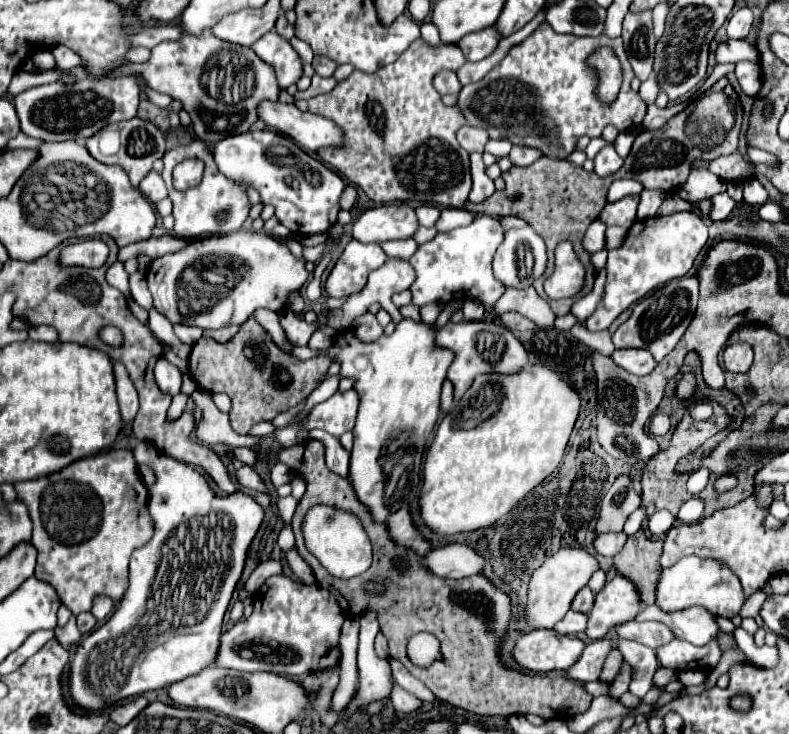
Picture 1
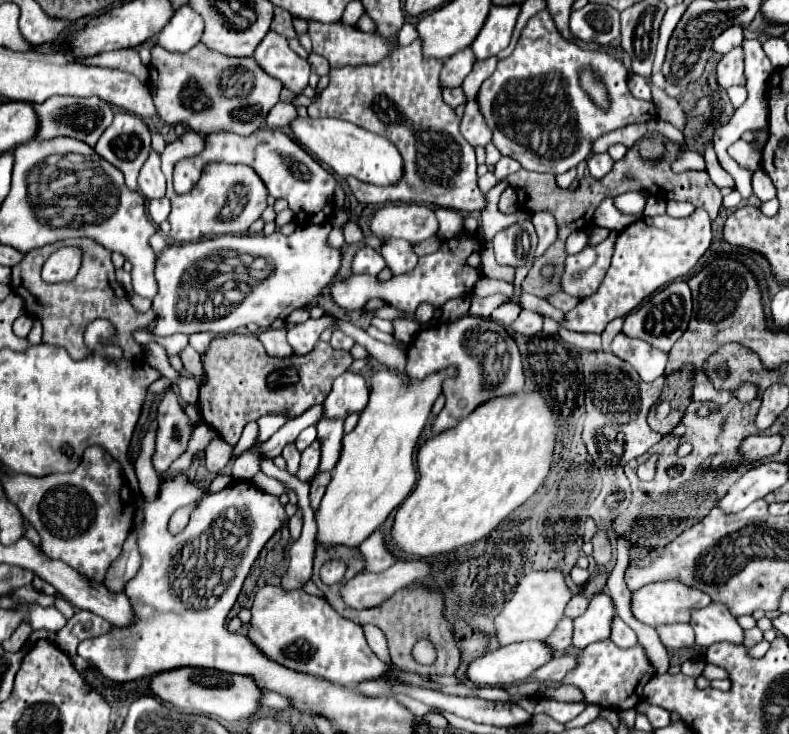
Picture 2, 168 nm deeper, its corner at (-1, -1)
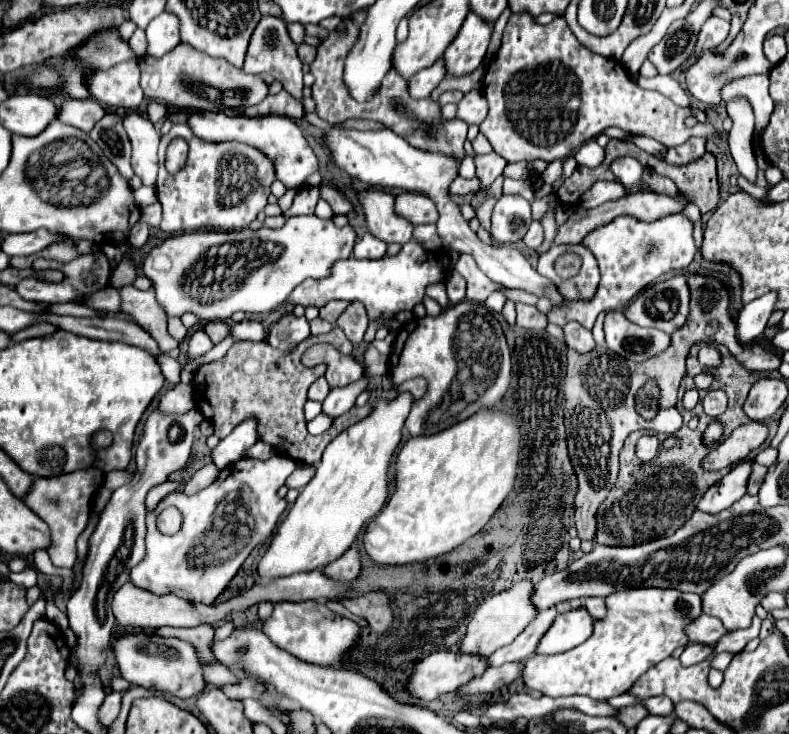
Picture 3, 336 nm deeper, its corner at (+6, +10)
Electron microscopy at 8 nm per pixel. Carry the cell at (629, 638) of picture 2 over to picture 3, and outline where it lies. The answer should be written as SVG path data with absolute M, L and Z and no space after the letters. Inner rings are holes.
M588 597L584 599L584 607L588 609L588 613L594 617L594 619L604 619L606 617L606 603L602 597Z

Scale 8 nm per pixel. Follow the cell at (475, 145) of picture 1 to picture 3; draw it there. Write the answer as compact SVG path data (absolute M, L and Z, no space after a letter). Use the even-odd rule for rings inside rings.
M470 91L464 95L464 99L458 103L458 113L456 117L466 121L468 125L480 125L486 119L488 113L488 103L484 99L482 91Z

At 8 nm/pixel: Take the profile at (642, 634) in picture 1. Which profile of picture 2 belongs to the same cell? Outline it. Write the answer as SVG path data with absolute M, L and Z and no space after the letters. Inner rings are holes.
M667 624L667 626L659 626L657 632L663 646L671 650L695 646L695 632L691 630L691 624Z

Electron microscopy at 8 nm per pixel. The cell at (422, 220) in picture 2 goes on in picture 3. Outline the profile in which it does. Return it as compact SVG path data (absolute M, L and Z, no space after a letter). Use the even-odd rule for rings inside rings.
M416 191L398 193L396 201L394 201L394 211L396 211L396 215L408 219L412 225L436 223L436 219L438 219L434 201L428 195L416 193Z

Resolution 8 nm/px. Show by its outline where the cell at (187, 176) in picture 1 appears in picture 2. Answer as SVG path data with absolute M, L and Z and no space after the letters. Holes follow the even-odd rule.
M219 130L215 134L205 136L205 148L201 154L193 158L183 158L175 164L173 170L173 186L175 192L185 194L189 192L199 180L203 166L209 162L239 162L251 166L261 180L265 182L269 196L273 198L285 198L289 202L289 208L295 212L295 224L297 226L311 226L311 224L323 224L331 220L333 214L333 192L335 192L335 178L329 174L317 160L313 160L291 136L287 136L281 130L255 130L249 136L231 134L229 130Z

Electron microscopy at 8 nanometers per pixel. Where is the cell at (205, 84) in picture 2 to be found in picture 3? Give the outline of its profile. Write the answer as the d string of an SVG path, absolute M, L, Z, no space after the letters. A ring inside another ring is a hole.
M186 43L176 45L170 53L164 57L152 57L146 55L140 59L140 71L142 71L142 91L150 101L180 107L180 109L202 109L202 111L214 111L212 101L208 99L204 87L214 87L218 91L238 91L242 95L242 105L256 105L268 95L268 85L260 75L248 75L244 69L232 67L226 59L210 57Z

